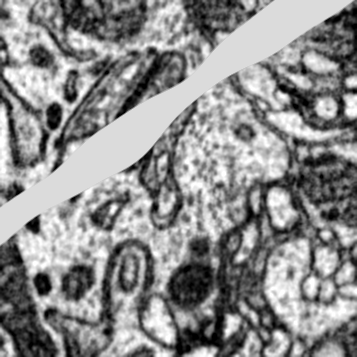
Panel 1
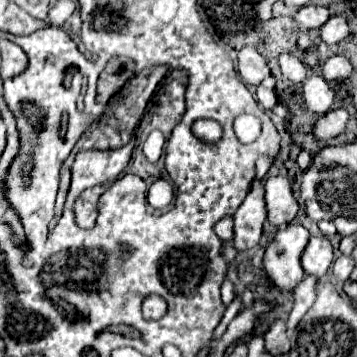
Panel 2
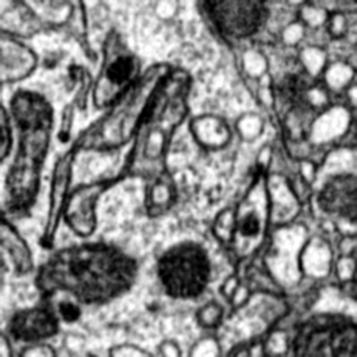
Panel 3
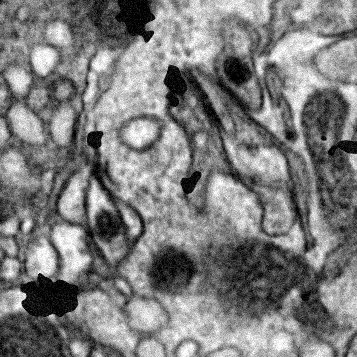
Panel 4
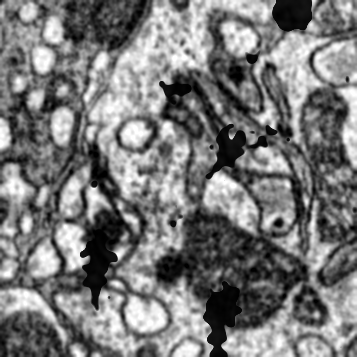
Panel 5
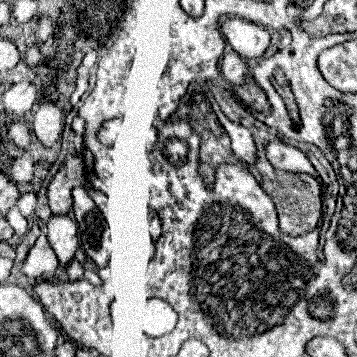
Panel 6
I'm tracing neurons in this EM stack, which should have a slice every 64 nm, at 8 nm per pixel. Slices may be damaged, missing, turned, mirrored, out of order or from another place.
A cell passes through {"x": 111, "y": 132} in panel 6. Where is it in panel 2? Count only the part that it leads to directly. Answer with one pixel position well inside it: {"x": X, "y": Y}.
{"x": 206, "y": 130}

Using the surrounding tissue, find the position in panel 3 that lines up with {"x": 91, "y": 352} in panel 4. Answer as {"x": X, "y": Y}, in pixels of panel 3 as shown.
{"x": 265, "y": 352}

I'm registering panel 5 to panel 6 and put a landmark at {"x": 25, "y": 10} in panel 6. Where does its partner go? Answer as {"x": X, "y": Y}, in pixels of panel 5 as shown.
{"x": 32, "y": 11}

